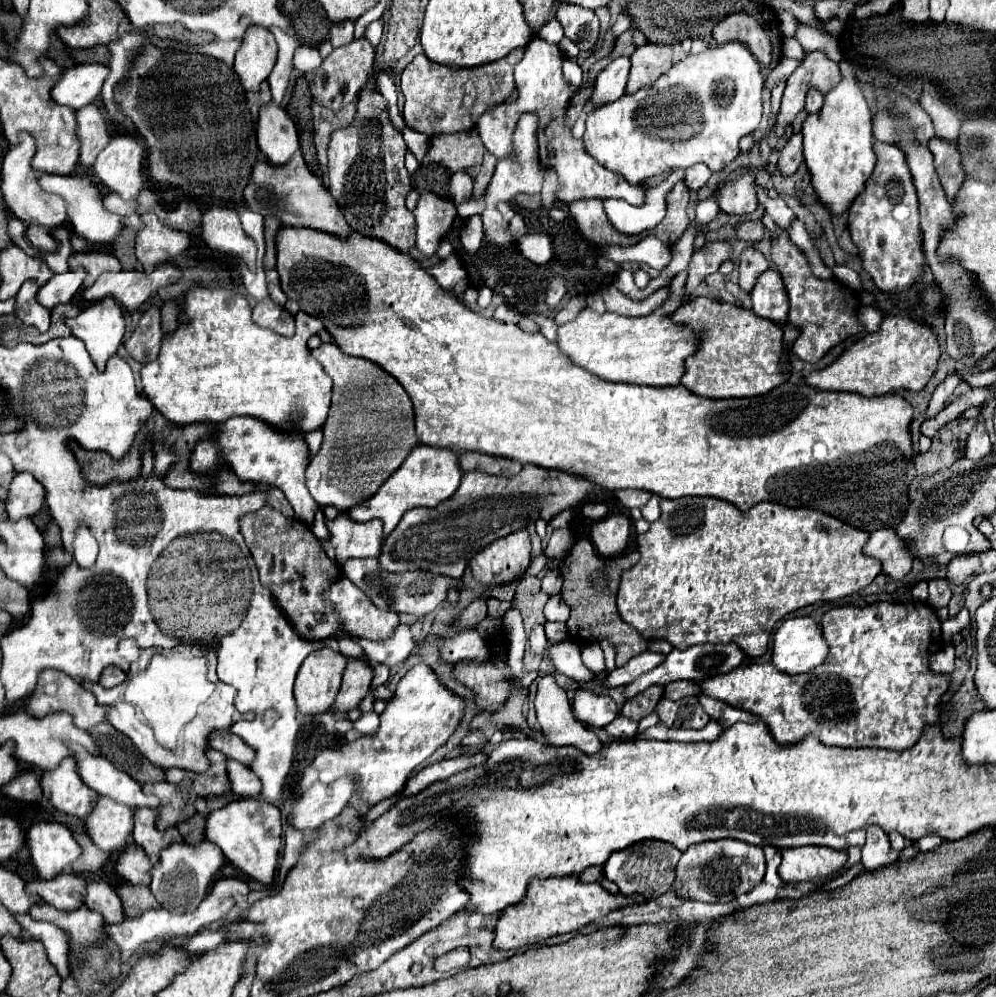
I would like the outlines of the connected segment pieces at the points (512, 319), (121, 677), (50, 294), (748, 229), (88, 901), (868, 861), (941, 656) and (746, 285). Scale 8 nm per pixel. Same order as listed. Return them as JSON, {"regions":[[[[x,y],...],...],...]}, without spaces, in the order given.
{"regions":[[[[499,305],[495,311],[493,311],[493,319],[497,319],[497,321],[503,321],[503,323],[519,323],[519,319],[521,319],[521,315],[515,311],[515,309],[511,309],[509,305]]],[[[107,667],[103,673],[101,673],[101,685],[105,687],[105,689],[109,689],[109,687],[115,687],[115,685],[119,685],[119,683],[123,683],[127,679],[127,675],[119,669],[119,667]]],[[[81,269],[53,275],[53,279],[49,279],[49,283],[45,283],[39,289],[37,301],[47,309],[53,309],[55,305],[61,305],[61,303],[69,303],[73,295],[79,291],[83,279],[85,279],[85,271]]],[[[743,221],[743,223],[737,225],[735,235],[737,235],[737,239],[755,243],[763,237],[763,223],[761,221]]],[[[87,881],[85,905],[91,911],[97,911],[99,915],[103,915],[105,923],[123,923],[125,919],[121,897],[113,887],[109,887],[103,881]]],[[[871,827],[867,831],[867,843],[863,847],[861,853],[861,865],[867,873],[873,873],[881,867],[887,867],[889,861],[889,837],[879,829],[879,827]]],[[[945,645],[937,655],[931,657],[931,669],[937,673],[951,673],[953,671],[953,659],[955,659],[955,647]]],[[[747,247],[739,257],[739,287],[751,293],[753,283],[757,281],[757,275],[769,269],[769,263],[765,255],[753,247]]]]}

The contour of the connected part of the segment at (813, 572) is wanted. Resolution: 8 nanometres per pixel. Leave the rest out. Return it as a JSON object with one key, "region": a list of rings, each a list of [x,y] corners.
{"region":[[[717,497],[661,499],[661,517],[655,523],[651,523],[651,527],[645,535],[637,537],[637,545],[639,545],[639,553],[641,553],[639,563],[621,575],[621,585],[619,585],[619,595],[617,595],[619,615],[625,623],[629,623],[633,629],[637,629],[645,639],[649,639],[649,641],[665,639],[675,649],[687,649],[687,647],[699,645],[699,643],[737,643],[743,651],[747,651],[749,657],[759,657],[767,649],[769,635],[771,635],[775,623],[779,619],[783,619],[787,613],[793,613],[793,611],[813,605],[817,601],[833,601],[833,599],[857,593],[859,589],[867,587],[881,573],[881,561],[863,553],[867,539],[869,539],[869,533],[849,527],[847,523],[843,523],[835,517],[829,517],[825,513],[809,511],[809,509],[793,509],[793,507],[777,505],[771,501],[757,503],[749,511],[739,511],[731,503],[717,499]]]}

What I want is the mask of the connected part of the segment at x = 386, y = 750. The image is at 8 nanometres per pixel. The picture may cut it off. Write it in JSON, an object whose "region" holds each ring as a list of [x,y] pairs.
{"region":[[[417,663],[399,681],[395,697],[387,703],[387,709],[381,715],[381,727],[377,735],[361,737],[353,745],[345,745],[343,749],[321,751],[315,757],[319,781],[331,783],[333,779],[345,773],[355,773],[357,793],[369,805],[375,805],[381,799],[401,793],[409,773],[419,763],[423,763],[435,749],[445,745],[453,731],[459,727],[465,713],[465,705],[465,697],[459,697],[449,691],[429,665]]]}

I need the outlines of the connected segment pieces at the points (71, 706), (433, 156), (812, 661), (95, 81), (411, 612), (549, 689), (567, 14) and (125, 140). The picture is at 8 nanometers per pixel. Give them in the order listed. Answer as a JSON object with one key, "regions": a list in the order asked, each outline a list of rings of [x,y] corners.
{"regions":[[[[45,671],[45,675],[41,675],[41,687],[37,687],[37,695],[27,701],[27,711],[35,717],[45,717],[49,711],[65,711],[73,715],[77,727],[85,731],[91,731],[95,725],[107,719],[107,707],[101,707],[79,681],[71,679],[63,671]]],[[[475,129],[467,133],[445,133],[431,137],[431,149],[423,163],[443,163],[451,171],[459,171],[479,165],[483,161],[483,153],[485,147],[481,147],[481,139],[477,139]]],[[[793,617],[787,619],[773,637],[773,653],[771,653],[771,665],[775,665],[781,673],[787,675],[801,675],[809,673],[817,665],[821,665],[827,657],[827,643],[821,639],[821,631],[817,623],[811,617]]],[[[93,63],[93,65],[77,65],[63,71],[63,77],[53,87],[51,97],[59,105],[67,105],[71,109],[81,109],[93,103],[101,95],[101,85],[109,77],[109,67]]],[[[349,559],[343,563],[343,575],[349,577],[379,609],[389,609],[395,613],[403,613],[415,619],[421,619],[429,613],[433,613],[449,593],[449,587],[455,587],[457,591],[463,589],[461,579],[451,579],[447,575],[435,575],[431,571],[403,571],[403,573],[391,573],[383,571],[377,563],[377,559]]],[[[545,675],[539,681],[537,697],[535,697],[535,709],[537,709],[537,721],[541,725],[545,741],[549,745],[573,745],[573,747],[579,747],[581,751],[585,751],[587,755],[599,755],[601,753],[603,745],[601,745],[599,737],[575,719],[571,705],[569,705],[569,699],[567,699],[567,691],[557,687],[557,683],[551,675]]],[[[561,5],[555,17],[563,25],[565,37],[569,37],[581,51],[593,49],[599,39],[599,19],[591,9],[579,5]]],[[[119,135],[109,141],[109,145],[97,157],[93,169],[95,175],[111,191],[119,193],[121,199],[137,199],[145,185],[143,175],[145,147],[135,141],[135,137]]]]}

